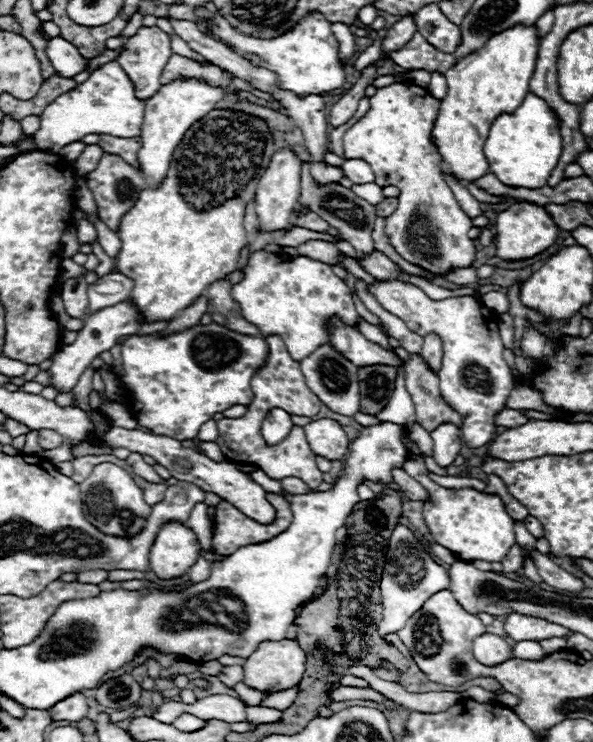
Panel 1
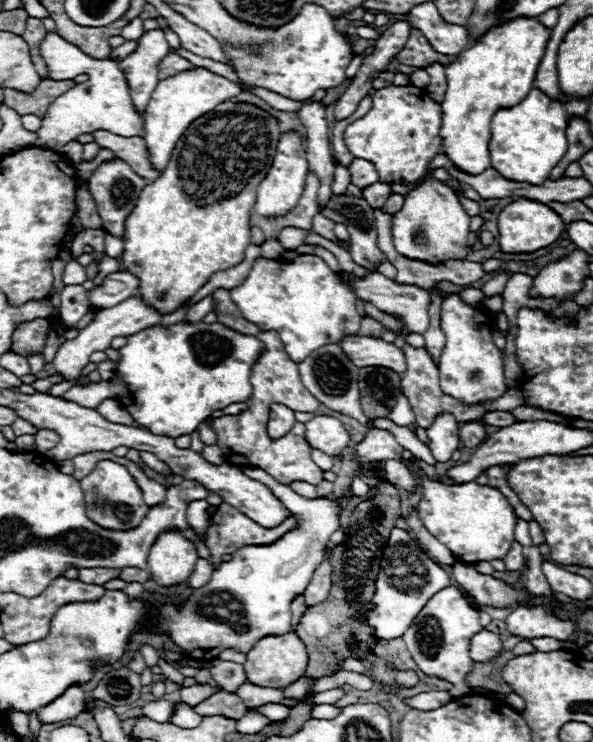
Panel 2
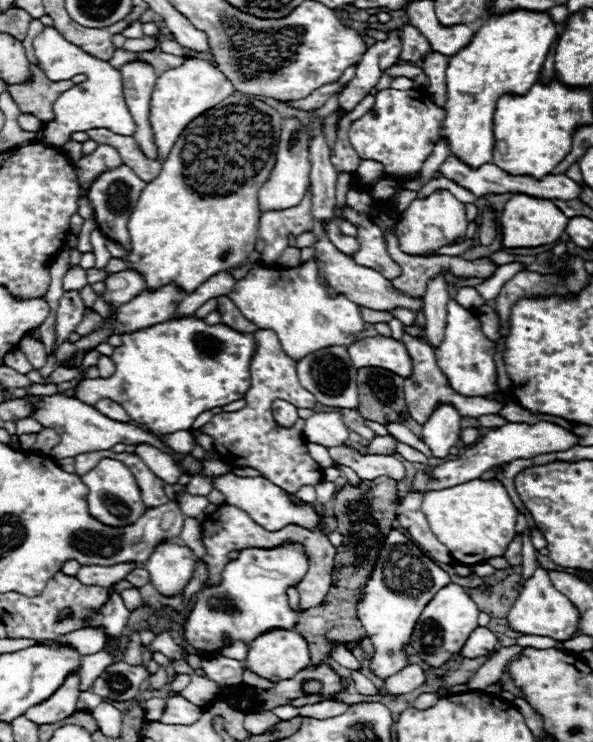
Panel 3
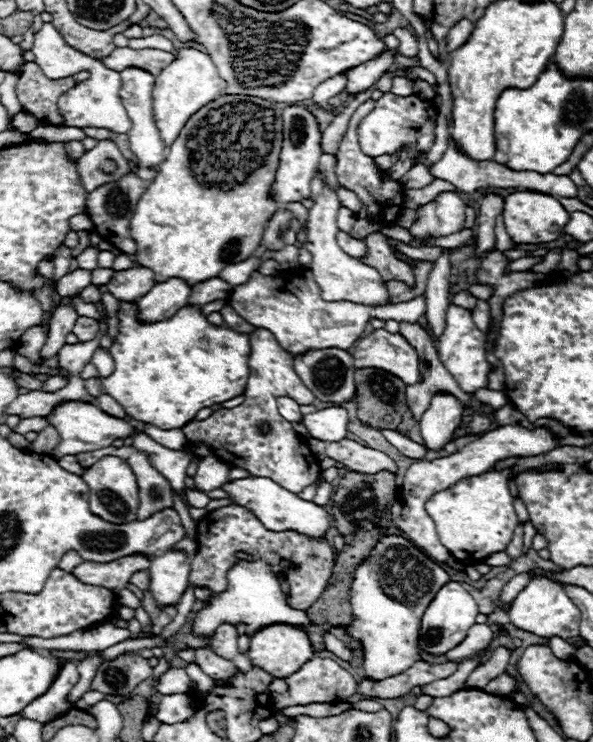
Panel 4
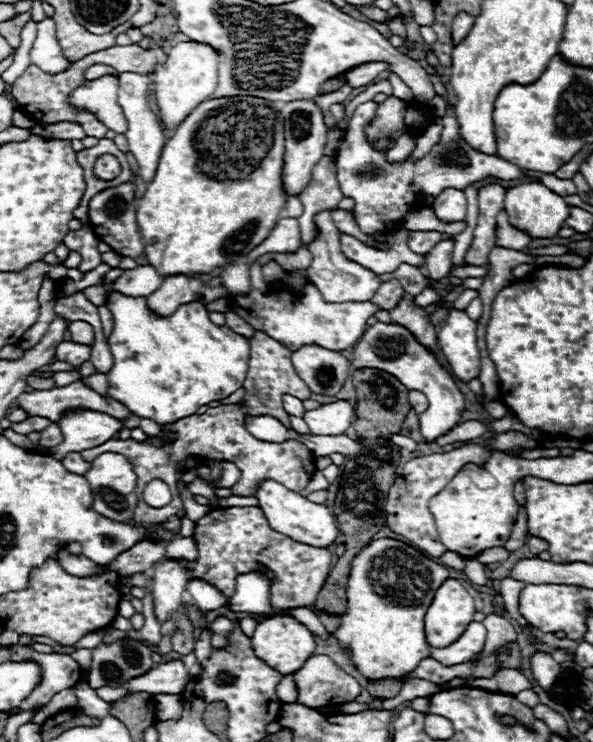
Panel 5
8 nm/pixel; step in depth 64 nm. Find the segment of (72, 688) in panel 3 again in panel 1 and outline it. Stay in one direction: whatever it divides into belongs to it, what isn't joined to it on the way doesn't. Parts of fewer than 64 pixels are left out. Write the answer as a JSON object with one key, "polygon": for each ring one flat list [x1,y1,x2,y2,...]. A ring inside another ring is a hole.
{"polygon":[[76,692,76,694,56,702,52,708,48,708,48,712,50,712,52,720,70,720,70,722,82,720,88,712,86,698,82,692]]}

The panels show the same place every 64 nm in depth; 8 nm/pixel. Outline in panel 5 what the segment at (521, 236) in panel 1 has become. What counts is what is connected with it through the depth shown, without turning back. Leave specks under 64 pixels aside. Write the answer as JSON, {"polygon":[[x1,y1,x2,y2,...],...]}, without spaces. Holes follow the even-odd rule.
{"polygon":[[522,182,518,186,512,186,506,190,506,206,504,210,510,216,510,222,522,230,526,230,534,238,550,238,556,236,558,230,564,226,564,220,568,216,568,204,566,200,546,188,540,182]]}

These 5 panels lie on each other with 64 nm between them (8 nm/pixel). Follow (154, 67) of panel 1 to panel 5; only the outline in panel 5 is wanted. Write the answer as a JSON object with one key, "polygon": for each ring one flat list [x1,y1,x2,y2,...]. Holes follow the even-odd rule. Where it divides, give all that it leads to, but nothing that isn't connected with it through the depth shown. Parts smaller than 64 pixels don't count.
{"polygon":[[134,72,120,74,118,104,122,106,124,118,128,122,128,130,124,132,124,136,126,136,126,142,128,142,128,148,132,152,132,156,138,162,138,172,140,172,144,182,150,182,154,178,156,166,158,166,158,160,160,160,160,154,162,154,162,148,166,144,164,132,158,126,156,116,150,112,150,106,148,106,148,84,150,84,150,80,144,74,134,74]]}

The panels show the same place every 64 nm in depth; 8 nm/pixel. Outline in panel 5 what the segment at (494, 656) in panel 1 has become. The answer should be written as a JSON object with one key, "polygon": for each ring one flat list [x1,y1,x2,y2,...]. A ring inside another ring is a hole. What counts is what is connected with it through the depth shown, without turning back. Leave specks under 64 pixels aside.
{"polygon":[[470,622,468,628,464,630,464,634,456,642,452,642,446,648,432,648,430,656,434,660,438,660,442,666,462,664,462,662,468,662,470,658,474,658,484,648,484,640,486,640,484,624]]}

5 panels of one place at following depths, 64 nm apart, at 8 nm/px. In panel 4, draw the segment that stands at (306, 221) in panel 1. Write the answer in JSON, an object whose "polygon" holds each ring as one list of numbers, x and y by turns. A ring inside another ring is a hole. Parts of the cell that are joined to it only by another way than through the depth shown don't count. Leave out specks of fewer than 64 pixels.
{"polygon":[[338,230,338,234,336,234,336,242,338,242,338,246,342,246,342,250,344,250,346,254,350,254,350,258,362,260,362,258,366,256,366,252,368,252,368,248,366,248,364,242,348,236,348,234,342,232,342,230]]}

